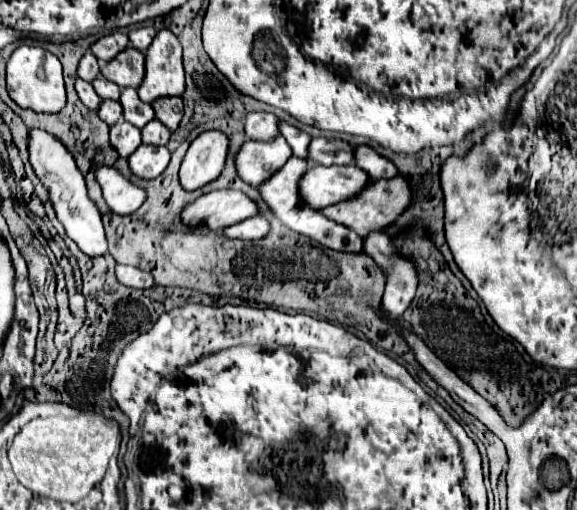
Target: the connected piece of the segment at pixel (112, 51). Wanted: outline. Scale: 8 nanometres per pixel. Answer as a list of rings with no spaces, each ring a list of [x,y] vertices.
[[[116,31],[116,33],[110,33],[110,35],[102,37],[102,39],[98,39],[98,41],[90,47],[90,51],[96,55],[96,59],[100,59],[100,61],[110,61],[110,59],[114,59],[120,51],[124,51],[124,49],[128,47],[128,43],[130,43],[130,41],[128,41],[128,35]]]

